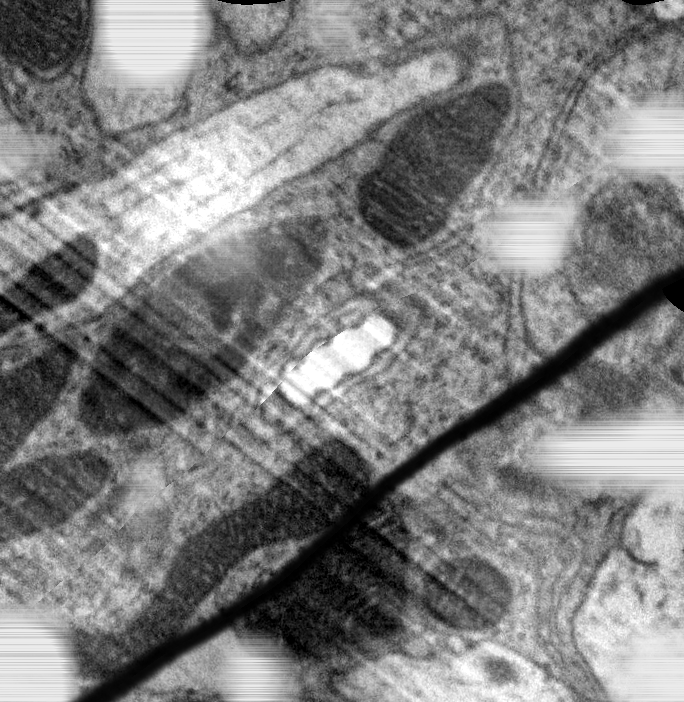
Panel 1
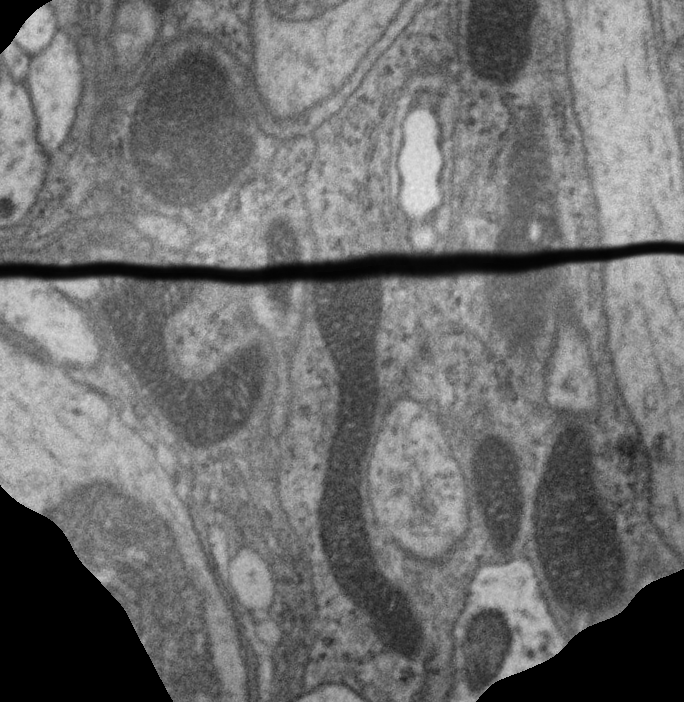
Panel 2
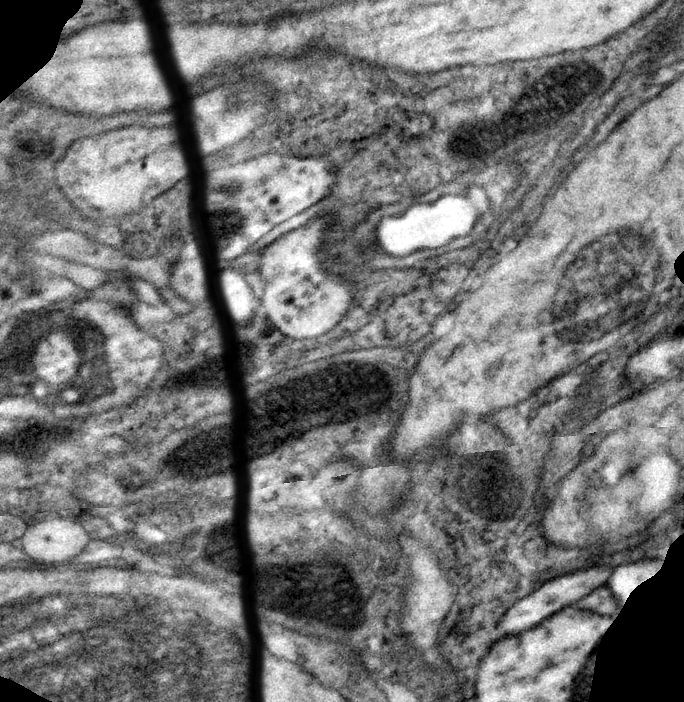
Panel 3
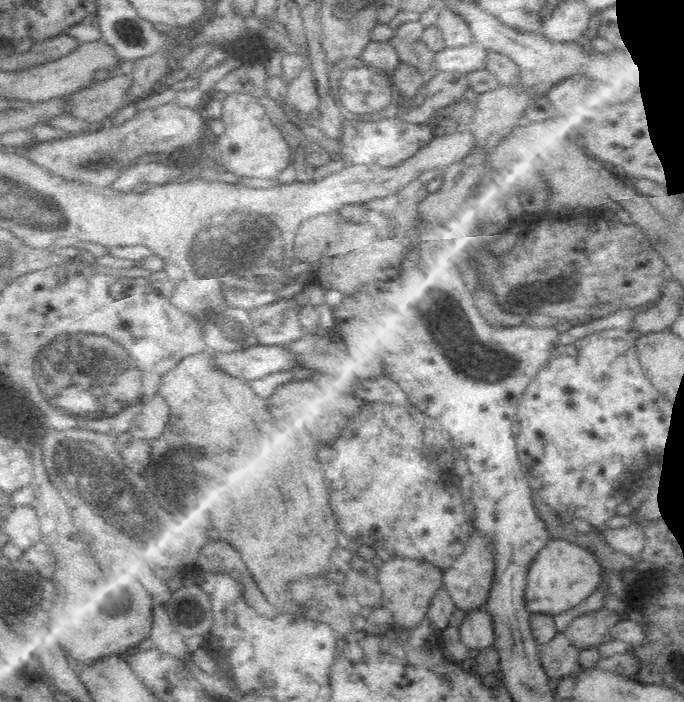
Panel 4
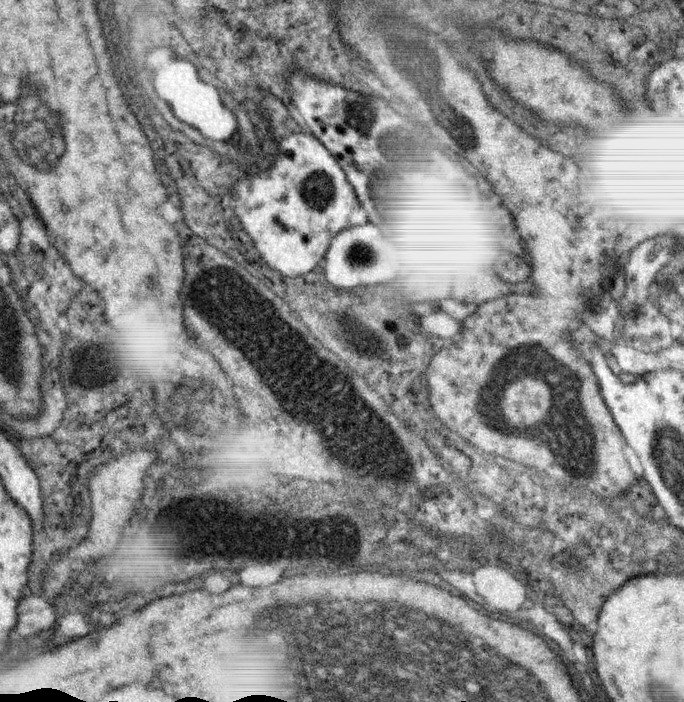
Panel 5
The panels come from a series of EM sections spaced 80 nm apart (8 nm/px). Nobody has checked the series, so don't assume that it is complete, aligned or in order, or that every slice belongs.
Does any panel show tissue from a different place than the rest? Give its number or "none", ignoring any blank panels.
4

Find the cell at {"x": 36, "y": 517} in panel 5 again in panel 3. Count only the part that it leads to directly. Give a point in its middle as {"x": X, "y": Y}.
{"x": 563, "y": 591}

